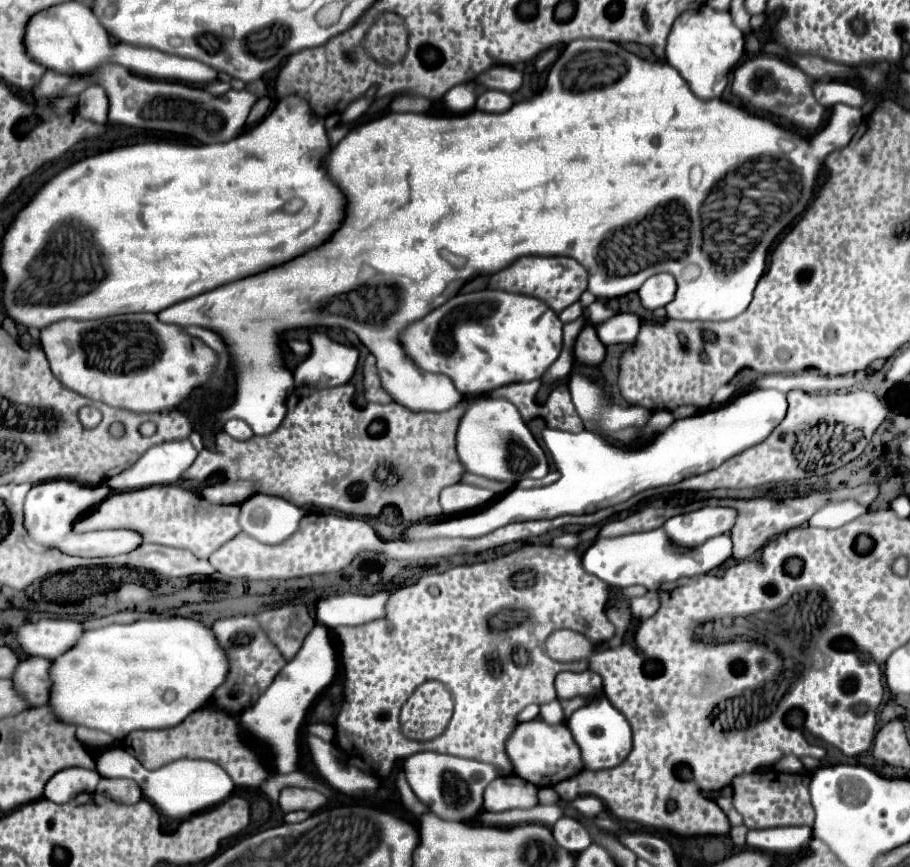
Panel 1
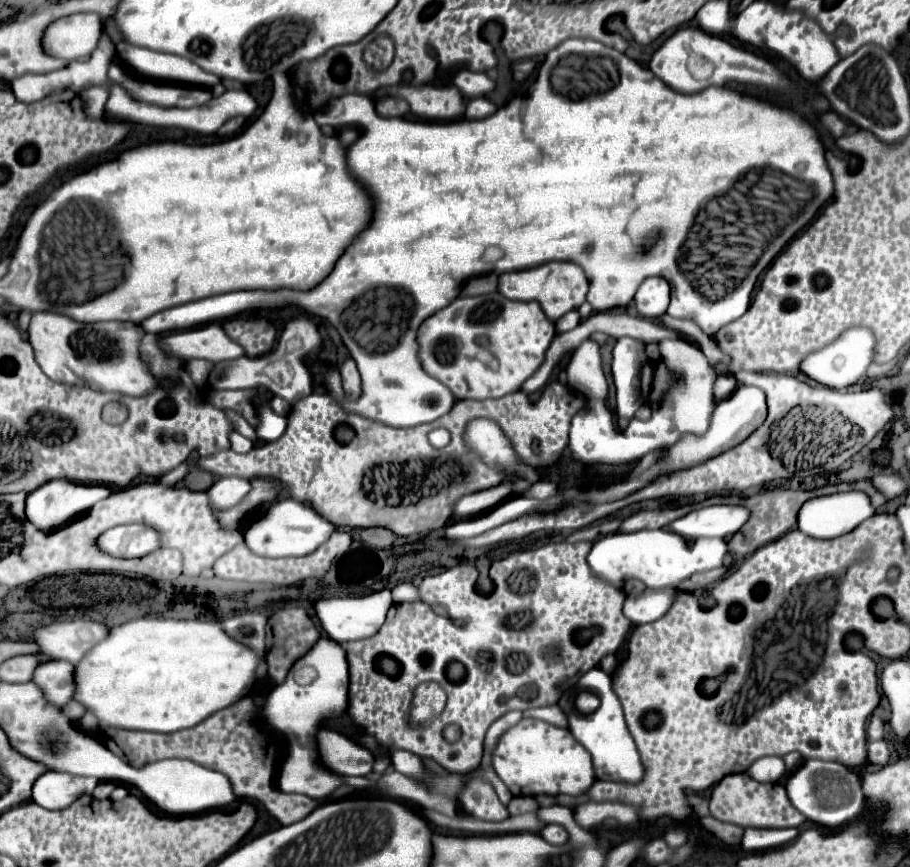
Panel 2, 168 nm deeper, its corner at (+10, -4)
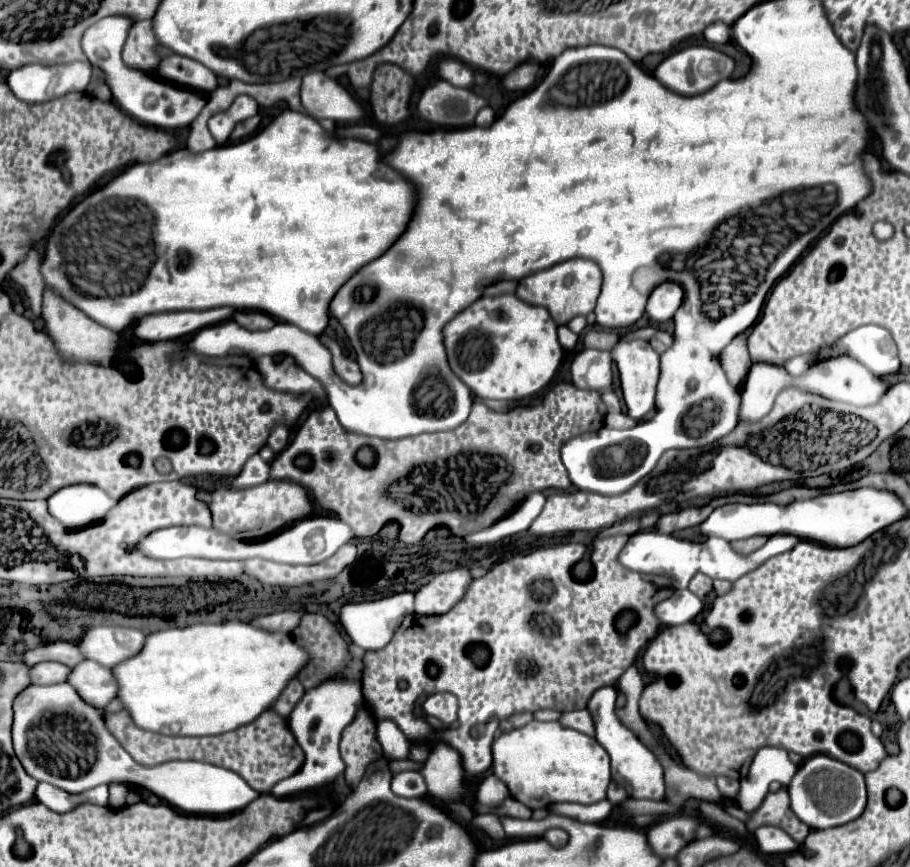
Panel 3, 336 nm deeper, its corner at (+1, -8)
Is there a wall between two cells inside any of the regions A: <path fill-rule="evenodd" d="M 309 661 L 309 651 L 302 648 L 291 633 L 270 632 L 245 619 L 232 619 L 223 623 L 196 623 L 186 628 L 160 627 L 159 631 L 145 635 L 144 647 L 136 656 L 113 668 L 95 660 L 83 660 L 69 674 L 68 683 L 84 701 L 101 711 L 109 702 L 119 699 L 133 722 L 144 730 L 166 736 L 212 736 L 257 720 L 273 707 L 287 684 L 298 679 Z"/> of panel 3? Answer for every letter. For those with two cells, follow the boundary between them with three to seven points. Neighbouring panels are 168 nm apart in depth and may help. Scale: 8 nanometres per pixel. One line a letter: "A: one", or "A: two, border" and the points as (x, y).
A: two, border (113, 668), (112, 672), (118, 687), (117, 698)

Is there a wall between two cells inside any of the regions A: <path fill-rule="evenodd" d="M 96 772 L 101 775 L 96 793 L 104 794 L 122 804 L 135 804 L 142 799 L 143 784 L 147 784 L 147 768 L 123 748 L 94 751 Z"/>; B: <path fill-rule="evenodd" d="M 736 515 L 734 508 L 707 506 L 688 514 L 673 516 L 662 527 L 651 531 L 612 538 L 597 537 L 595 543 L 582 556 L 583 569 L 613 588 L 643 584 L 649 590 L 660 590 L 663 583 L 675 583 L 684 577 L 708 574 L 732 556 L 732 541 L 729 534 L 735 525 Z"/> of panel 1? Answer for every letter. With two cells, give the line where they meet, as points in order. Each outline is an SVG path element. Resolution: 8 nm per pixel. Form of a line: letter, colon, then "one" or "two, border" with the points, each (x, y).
A: two, border (102, 777), (127, 777), (139, 789)
B: two, border (662, 527), (674, 543), (683, 547), (692, 547), (700, 544), (714, 535), (728, 534)

